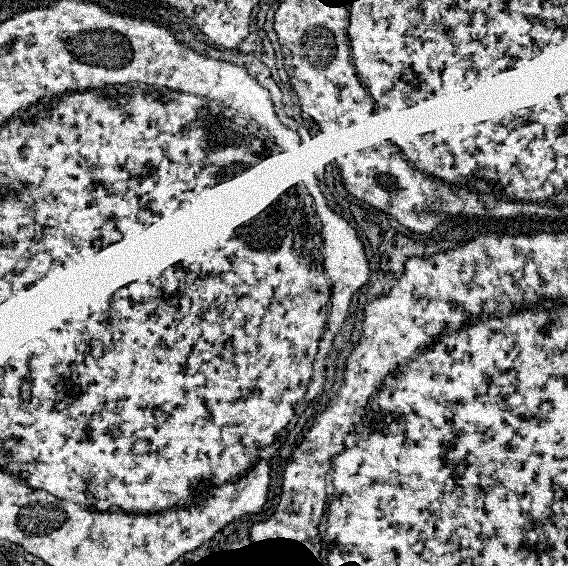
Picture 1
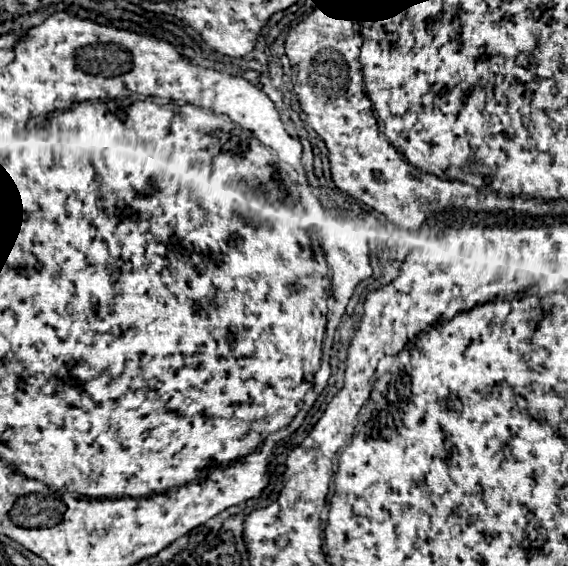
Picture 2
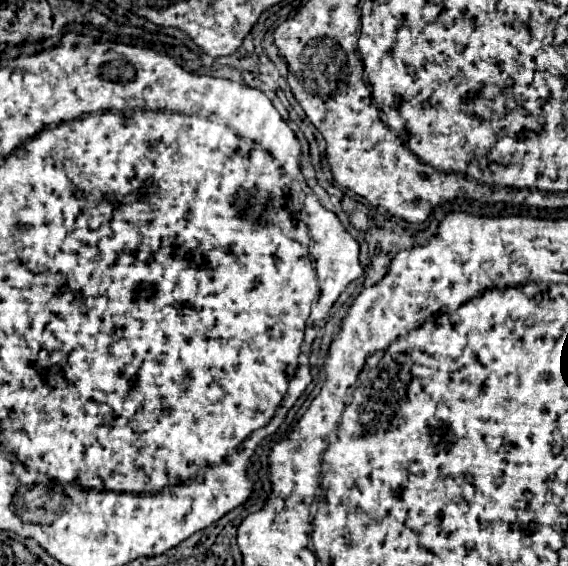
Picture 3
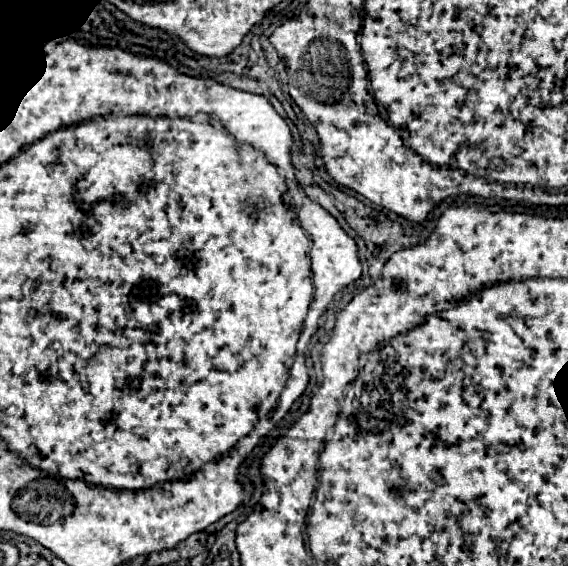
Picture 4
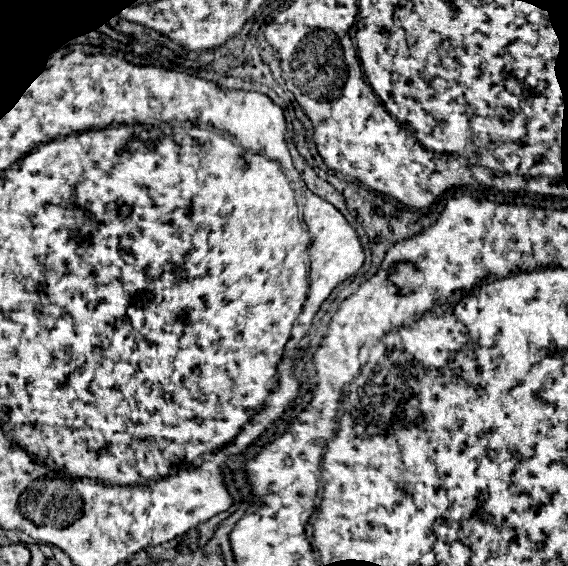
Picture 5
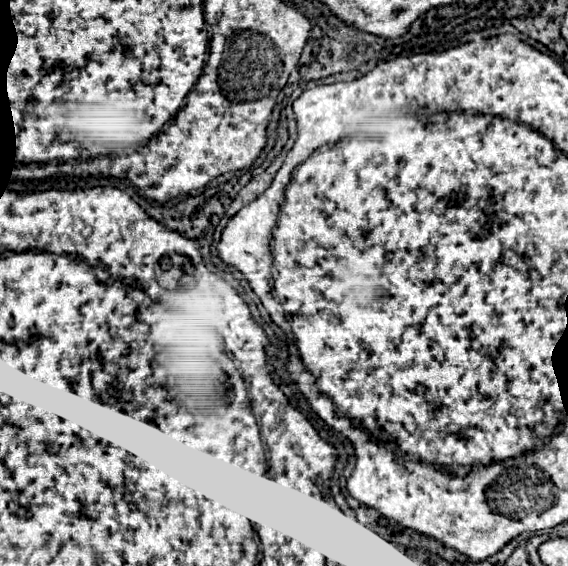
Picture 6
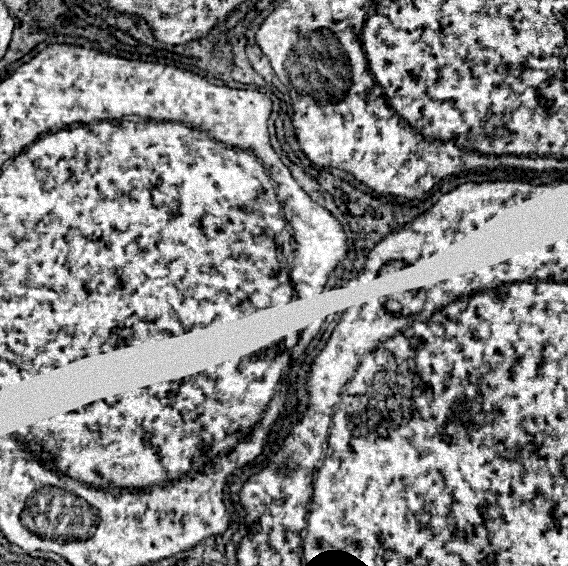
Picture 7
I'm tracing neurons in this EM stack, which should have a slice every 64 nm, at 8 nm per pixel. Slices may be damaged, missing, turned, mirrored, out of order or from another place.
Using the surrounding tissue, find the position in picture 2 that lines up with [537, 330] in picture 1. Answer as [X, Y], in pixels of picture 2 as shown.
[525, 322]

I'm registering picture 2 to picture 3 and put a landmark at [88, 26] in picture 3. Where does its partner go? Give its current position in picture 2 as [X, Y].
[74, 15]

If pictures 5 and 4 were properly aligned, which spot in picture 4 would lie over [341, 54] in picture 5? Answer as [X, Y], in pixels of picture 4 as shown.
[347, 63]

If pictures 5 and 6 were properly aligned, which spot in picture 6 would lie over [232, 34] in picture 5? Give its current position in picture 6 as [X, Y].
[343, 24]

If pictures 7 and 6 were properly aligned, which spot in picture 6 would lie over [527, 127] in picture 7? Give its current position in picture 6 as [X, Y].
[41, 130]

